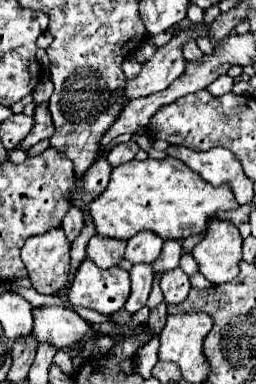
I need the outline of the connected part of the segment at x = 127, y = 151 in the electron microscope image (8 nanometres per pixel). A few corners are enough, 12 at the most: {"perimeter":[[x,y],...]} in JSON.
{"perimeter":[[136,141],[118,143],[108,153],[108,163],[118,167],[138,153]]}

